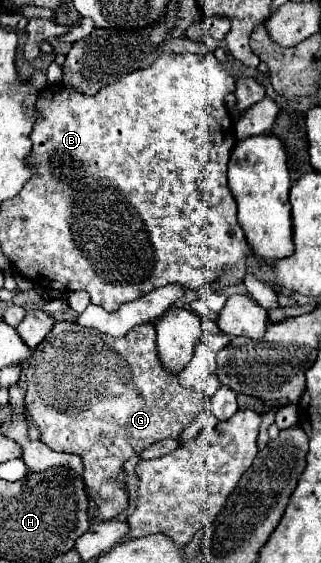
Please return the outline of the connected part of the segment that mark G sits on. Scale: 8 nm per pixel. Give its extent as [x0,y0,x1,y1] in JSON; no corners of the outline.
[26,323,210,521]

